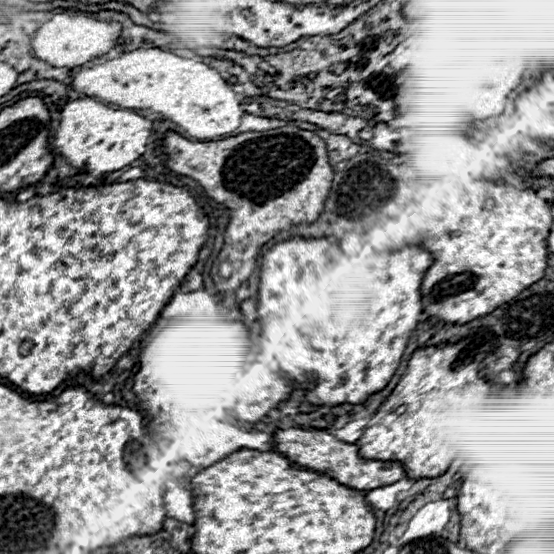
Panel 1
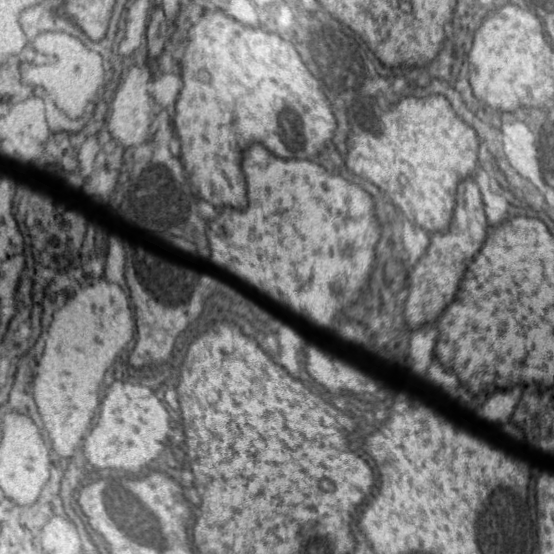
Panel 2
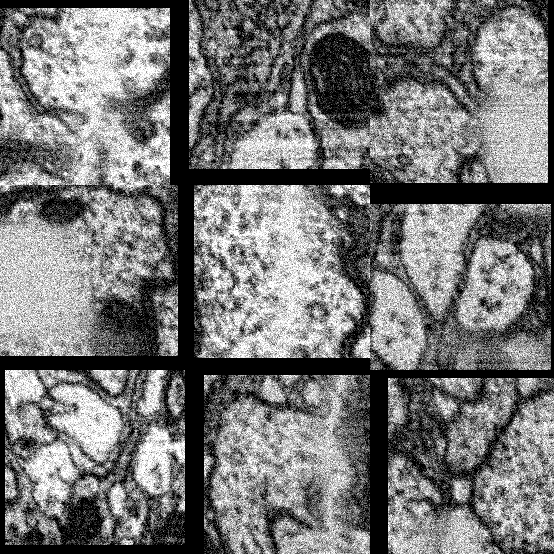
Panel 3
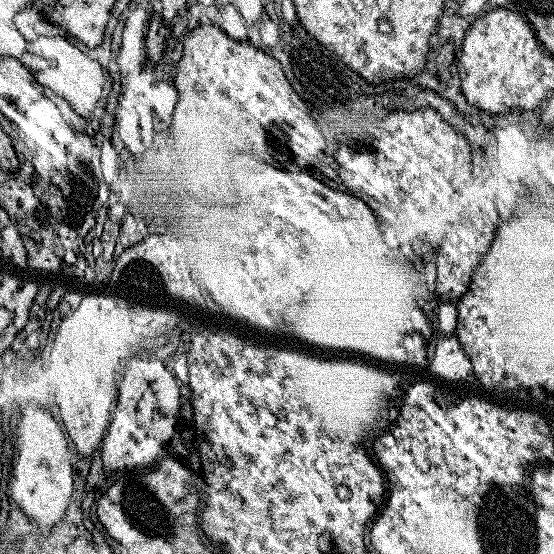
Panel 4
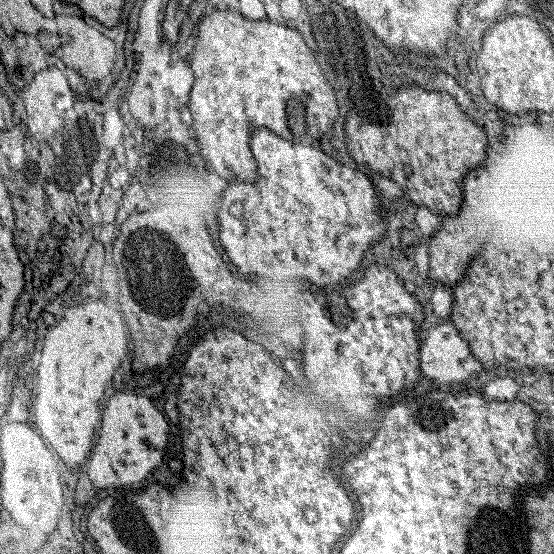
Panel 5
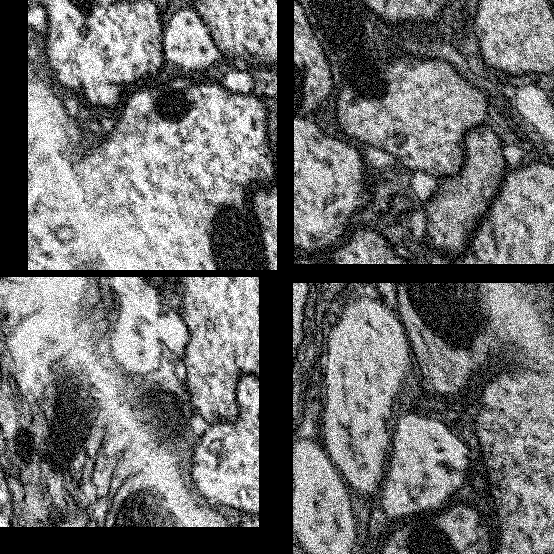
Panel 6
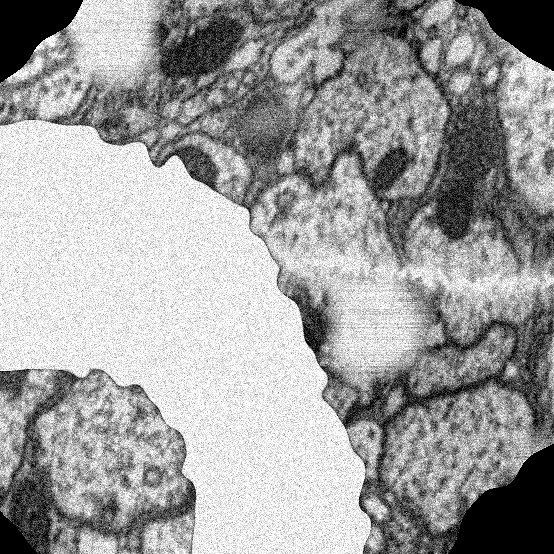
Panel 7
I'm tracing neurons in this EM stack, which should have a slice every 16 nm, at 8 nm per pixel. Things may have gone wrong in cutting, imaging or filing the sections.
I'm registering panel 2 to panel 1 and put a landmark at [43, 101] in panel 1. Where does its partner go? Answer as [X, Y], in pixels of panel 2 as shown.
[85, 486]

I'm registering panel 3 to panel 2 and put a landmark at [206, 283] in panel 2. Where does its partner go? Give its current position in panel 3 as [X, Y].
[0, 134]

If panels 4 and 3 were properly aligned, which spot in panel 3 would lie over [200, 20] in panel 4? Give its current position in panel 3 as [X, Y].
[236, 391]

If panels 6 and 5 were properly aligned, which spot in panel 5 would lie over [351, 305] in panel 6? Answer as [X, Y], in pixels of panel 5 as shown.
[73, 306]

